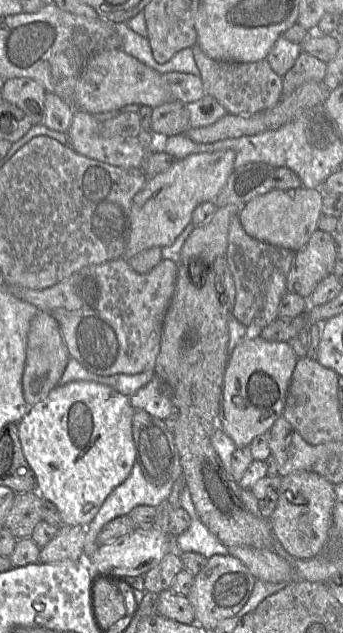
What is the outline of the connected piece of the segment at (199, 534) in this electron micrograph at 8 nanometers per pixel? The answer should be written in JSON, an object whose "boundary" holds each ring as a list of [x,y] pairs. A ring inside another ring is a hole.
{"boundary":[[[186,485],[180,493],[180,504],[188,512],[191,523],[186,531],[174,538],[175,550],[179,553],[200,553],[207,559],[213,555],[229,554],[227,546],[221,543],[200,520]]]}

